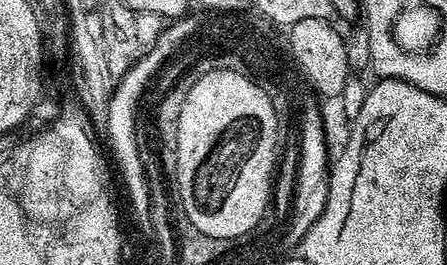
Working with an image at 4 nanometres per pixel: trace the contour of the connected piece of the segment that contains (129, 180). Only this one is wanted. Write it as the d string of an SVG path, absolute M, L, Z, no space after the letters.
M181 18L170 22L158 38L153 47L148 48L137 60L137 64L129 70L126 75L120 76L116 84L112 99L107 104L107 116L109 115L109 143L113 146L113 155L117 158L117 167L121 170L121 179L125 182L125 191L129 194L129 199L133 203L138 203L141 209L148 208L149 205L149 186L145 180L145 172L138 167L138 152L134 148L133 142L133 108L134 98L138 94L141 84L145 82L146 75L153 71L153 67L161 61L162 56L169 52L177 40L181 39L190 32L188 25Z

